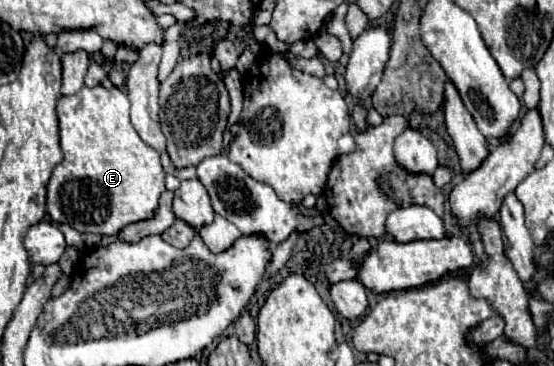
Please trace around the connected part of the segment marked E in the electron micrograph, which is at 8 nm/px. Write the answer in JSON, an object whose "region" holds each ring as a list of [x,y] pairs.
{"region":[[[83,86],[73,96],[63,96],[57,102],[59,118],[59,144],[63,150],[63,162],[55,166],[47,184],[49,216],[57,222],[65,222],[81,234],[105,234],[113,236],[121,228],[133,222],[149,220],[155,216],[157,200],[165,192],[165,172],[159,162],[159,152],[149,148],[135,132],[129,120],[129,98],[119,88],[87,88]]]}

